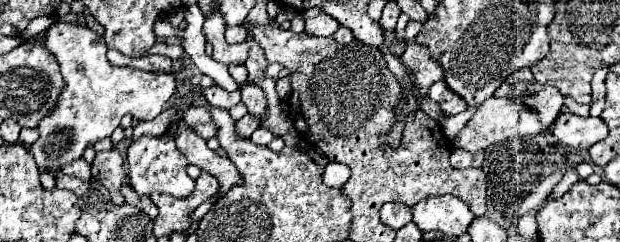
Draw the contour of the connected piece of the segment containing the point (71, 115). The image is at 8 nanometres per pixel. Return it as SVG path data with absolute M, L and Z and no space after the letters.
M58 21L46 29L44 45L56 55L66 91L60 95L58 107L38 125L40 139L30 145L40 171L58 171L62 165L82 157L88 143L96 143L110 137L120 125L122 115L130 113L138 121L150 121L158 117L166 101L176 91L176 79L172 73L152 73L132 67L114 67L106 59L106 41L84 23Z

